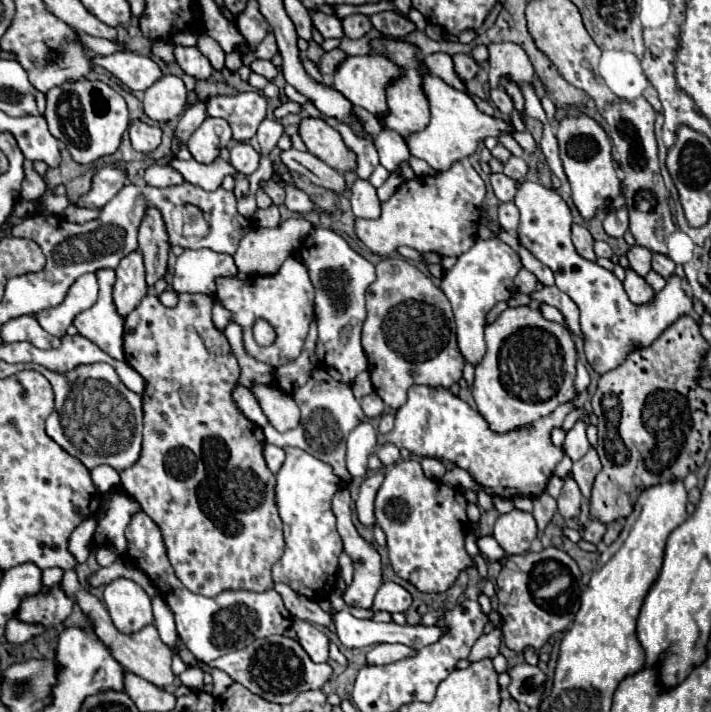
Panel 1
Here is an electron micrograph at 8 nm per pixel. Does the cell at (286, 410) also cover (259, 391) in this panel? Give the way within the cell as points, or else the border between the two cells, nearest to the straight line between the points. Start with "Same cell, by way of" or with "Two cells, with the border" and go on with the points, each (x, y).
Same cell, by way of (273, 401)

